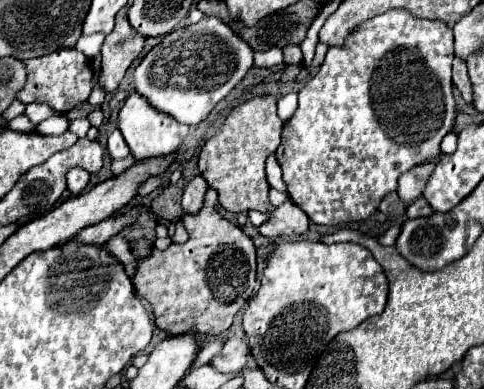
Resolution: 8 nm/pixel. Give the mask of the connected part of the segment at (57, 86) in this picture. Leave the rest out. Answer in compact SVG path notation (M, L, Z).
M63 48L59 52L41 56L41 58L33 58L33 60L25 60L25 68L27 68L27 84L25 88L17 94L17 100L21 100L23 104L31 104L31 102L45 102L51 108L55 108L57 112L69 112L73 106L87 102L93 86L93 70L91 70L91 62L85 54L81 54L75 48Z

